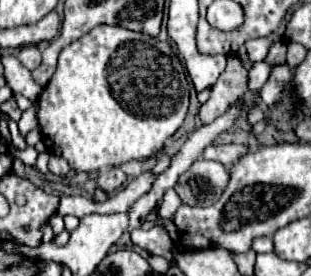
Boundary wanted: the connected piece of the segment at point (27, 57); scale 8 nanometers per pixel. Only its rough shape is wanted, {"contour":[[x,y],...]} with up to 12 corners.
{"contour":[[35,45],[23,47],[17,55],[23,67],[39,67],[41,51]]}

